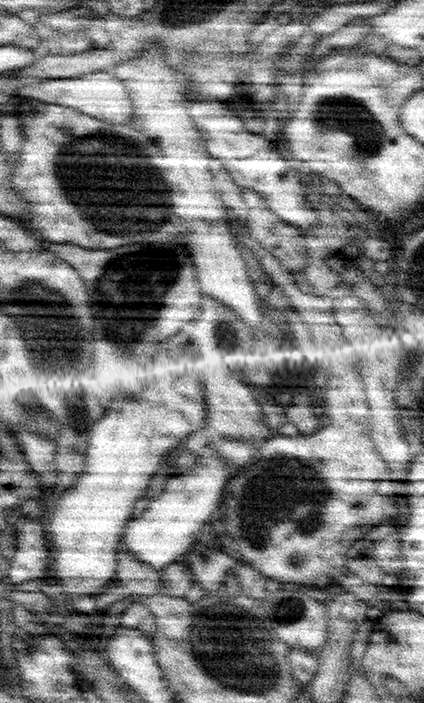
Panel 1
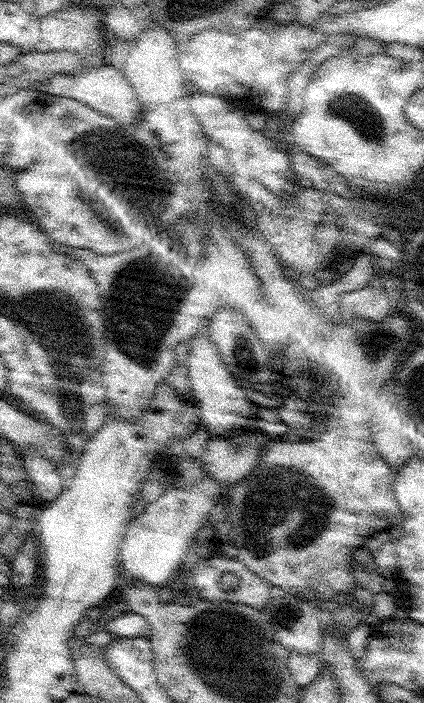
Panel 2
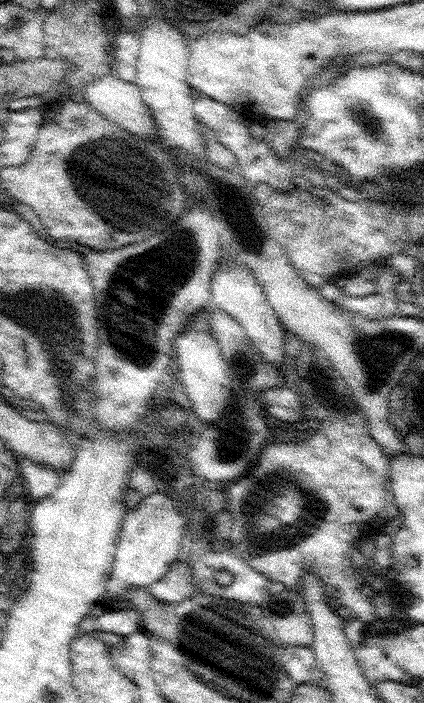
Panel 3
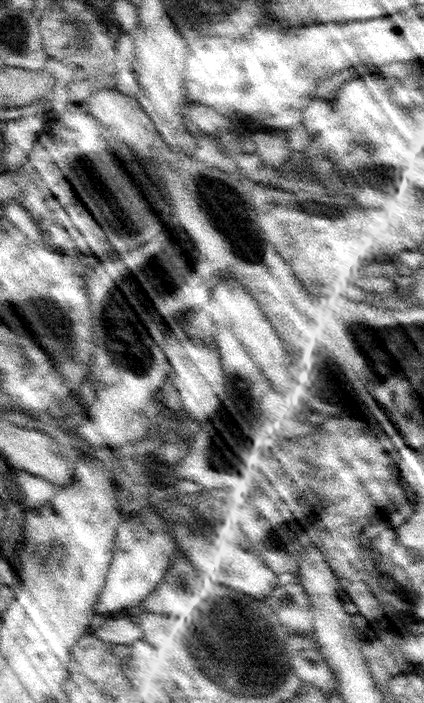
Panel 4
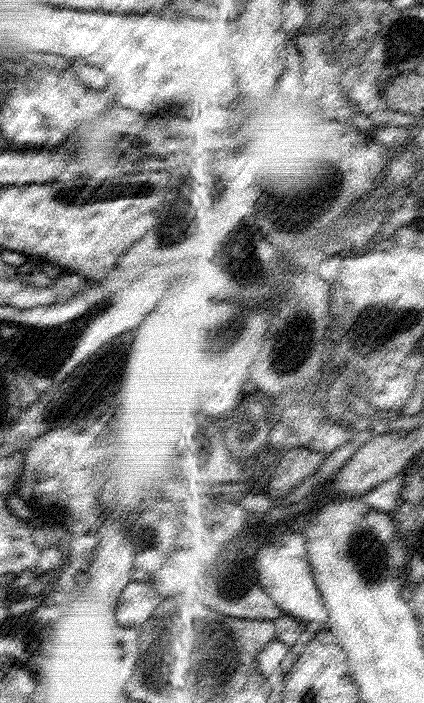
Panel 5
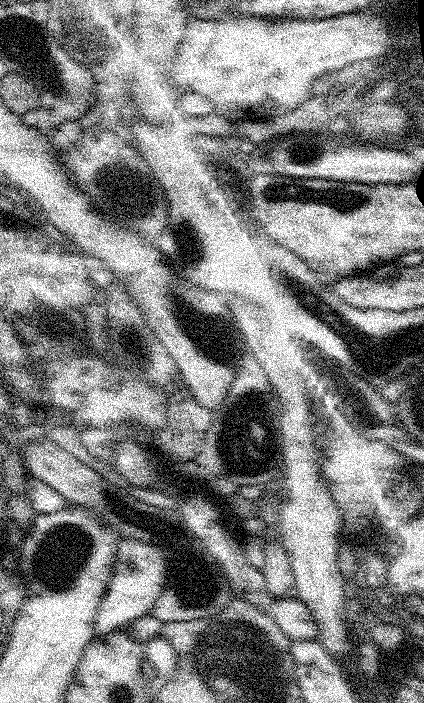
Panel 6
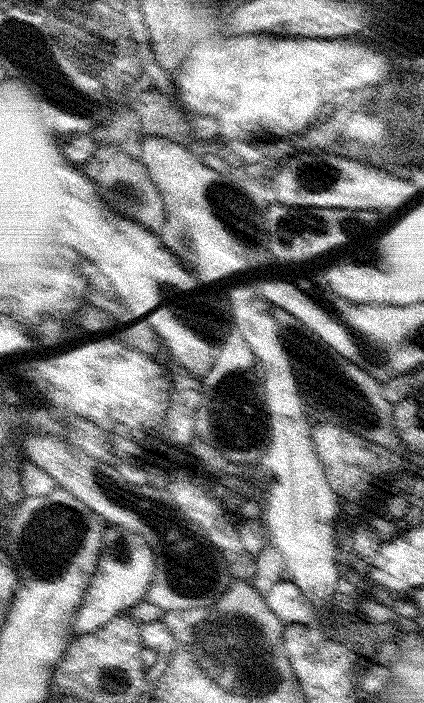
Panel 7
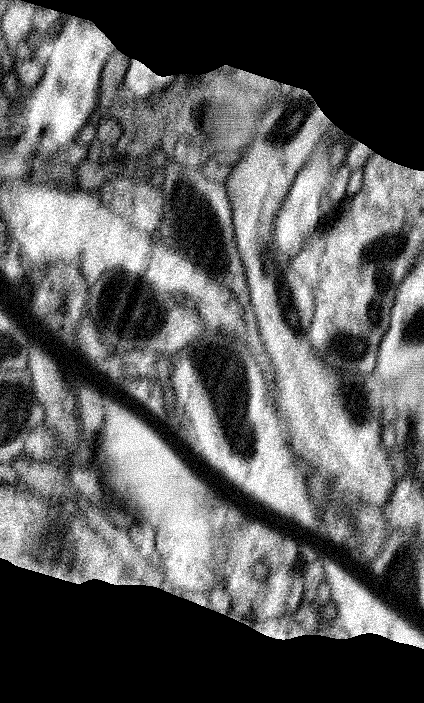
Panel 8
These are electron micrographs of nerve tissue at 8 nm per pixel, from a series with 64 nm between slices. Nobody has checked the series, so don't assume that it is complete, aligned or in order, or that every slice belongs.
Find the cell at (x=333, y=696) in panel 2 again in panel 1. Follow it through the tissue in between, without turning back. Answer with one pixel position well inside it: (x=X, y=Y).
(x=347, y=612)

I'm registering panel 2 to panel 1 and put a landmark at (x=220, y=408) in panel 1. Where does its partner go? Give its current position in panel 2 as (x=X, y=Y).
(x=218, y=414)

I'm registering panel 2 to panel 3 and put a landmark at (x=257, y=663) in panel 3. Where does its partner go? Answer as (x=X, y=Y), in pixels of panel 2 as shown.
(x=263, y=668)

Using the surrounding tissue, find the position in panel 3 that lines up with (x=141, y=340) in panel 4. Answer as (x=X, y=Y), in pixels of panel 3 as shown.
(x=145, y=333)

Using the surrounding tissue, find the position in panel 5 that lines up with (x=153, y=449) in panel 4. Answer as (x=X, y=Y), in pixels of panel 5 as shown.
(x=265, y=451)

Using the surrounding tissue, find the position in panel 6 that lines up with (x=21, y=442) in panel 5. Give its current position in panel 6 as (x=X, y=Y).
(x=398, y=443)

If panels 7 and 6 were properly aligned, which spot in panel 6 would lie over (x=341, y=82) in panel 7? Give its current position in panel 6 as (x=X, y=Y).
(x=331, y=63)

